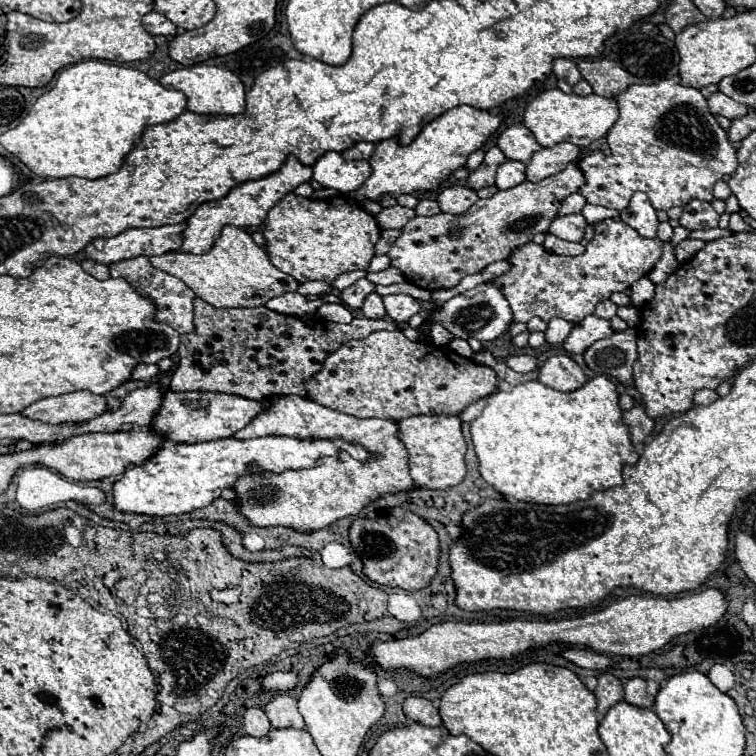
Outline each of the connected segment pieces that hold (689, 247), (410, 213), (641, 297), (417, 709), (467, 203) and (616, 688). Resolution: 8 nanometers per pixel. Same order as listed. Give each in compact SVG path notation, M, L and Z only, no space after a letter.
M685 239L685 241L681 241L681 243L675 247L675 259L677 259L679 263L685 263L685 261L689 261L699 249L703 249L703 247L705 247L703 241Z
M401 205L381 209L375 215L375 219L377 219L377 223L379 223L381 229L401 229L413 217L415 217L415 211L407 209L407 207L401 207Z
M643 277L641 281L637 281L637 283L631 285L631 295L629 295L631 305L637 307L637 309L641 309L647 301L653 299L653 293L655 293L655 285L647 277Z
M407 697L403 703L403 711L409 719L427 725L427 727L437 727L441 725L441 715L433 707L433 703L425 697Z
M463 185L447 187L437 197L437 203L439 203L441 211L443 213L453 213L453 215L465 213L477 201L479 201L477 193L473 189L469 189L469 187L463 187Z
M603 673L599 677L599 685L593 693L597 697L597 711L601 715L605 715L615 703L619 703L623 699L623 685L615 675Z

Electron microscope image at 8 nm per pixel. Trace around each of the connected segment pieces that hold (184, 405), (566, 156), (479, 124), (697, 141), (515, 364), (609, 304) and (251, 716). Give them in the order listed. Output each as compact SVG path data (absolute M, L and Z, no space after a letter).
M167 391L159 415L153 419L153 429L157 429L165 439L175 443L199 443L199 441L215 441L233 437L241 431L261 409L265 409L267 399L255 401L241 395L213 393L213 391Z
M563 141L563 143L557 143L553 147L547 147L547 149L541 149L539 153L535 153L527 165L527 181L541 181L545 177L551 177L551 175L557 175L561 173L561 169L565 169L573 159L577 159L581 153L581 147L569 143L569 141Z
M457 105L449 109L447 113L439 115L431 123L427 123L421 133L409 143L401 145L397 137L379 141L375 147L375 153L371 155L371 177L355 191L349 193L349 197L357 201L373 199L377 201L383 193L389 193L393 197L401 193L417 193L417 191L431 191L439 187L441 181L445 181L453 171L465 165L467 157L481 149L489 135L493 135L501 125L501 115L493 115L483 109L475 109L471 105Z
M677 75L677 77L663 79L663 81L651 83L651 85L631 85L625 93L617 95L615 99L617 99L617 103L619 103L619 119L615 121L615 125L613 125L613 127L609 129L609 133L607 133L607 143L609 143L611 155L603 155L601 151L593 151L593 153L591 153L591 151L583 151L583 153L581 153L581 163L579 163L579 167L583 169L587 183L579 189L579 193L581 193L591 205L611 207L611 209L617 209L617 211L623 211L623 209L629 205L631 195L637 193L637 191L647 193L655 209L665 209L665 211L667 211L669 207L673 207L673 205L687 205L691 199L713 201L713 185L715 185L715 181L719 181L723 175L733 173L733 171L737 169L737 157L735 157L735 149L733 149L733 147L729 145L729 141L727 141L727 133L719 127L717 119L709 113L709 109L707 109L707 99L701 95L701 91L695 89L695 87L685 87L685 85L681 85L681 77Z
M511 355L505 359L507 367L511 367L513 371L519 373L527 373L531 369L535 369L535 357L533 355Z
M601 301L601 305L597 305L597 309L595 309L595 317L605 317L605 319L611 319L611 317L615 317L615 313L617 313L617 305L613 303L613 301Z
M251 707L245 711L245 717L243 717L243 727L245 727L245 733L247 735L253 735L253 737L265 737L271 729L271 723L265 715L263 709L259 707Z

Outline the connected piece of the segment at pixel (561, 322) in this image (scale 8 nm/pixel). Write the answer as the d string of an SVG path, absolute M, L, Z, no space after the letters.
M553 317L553 319L549 321L547 331L545 331L545 335L547 335L547 343L551 343L551 345L559 345L559 343L563 343L565 337L571 333L573 327L575 327L573 321L565 321L565 319L561 319L561 317Z

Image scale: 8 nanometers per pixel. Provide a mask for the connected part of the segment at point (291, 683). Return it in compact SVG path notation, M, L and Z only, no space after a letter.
M289 671L289 673L271 673L263 679L263 689L283 693L283 691L295 687L295 683L297 683L297 673L293 673L293 671Z

